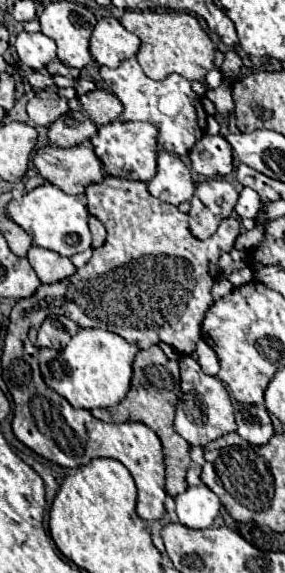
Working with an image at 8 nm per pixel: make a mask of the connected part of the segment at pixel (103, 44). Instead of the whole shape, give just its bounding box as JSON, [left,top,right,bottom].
[89,17,139,67]

